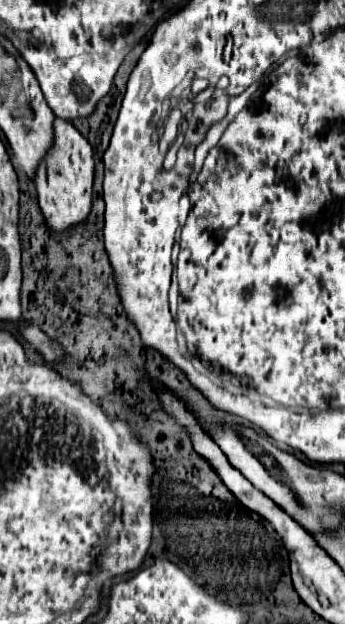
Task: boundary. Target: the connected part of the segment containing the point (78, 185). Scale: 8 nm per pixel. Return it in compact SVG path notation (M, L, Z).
M62 119L54 121L54 147L50 149L50 155L46 155L46 163L38 167L38 203L44 215L44 221L50 231L62 233L70 227L80 225L90 217L92 211L92 185L94 185L94 151L86 137L80 135L80 131Z

